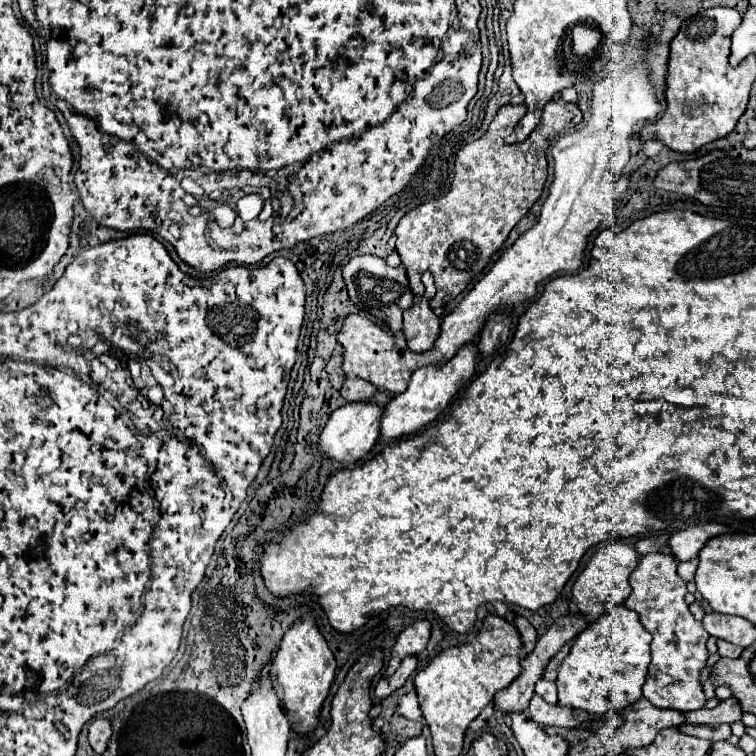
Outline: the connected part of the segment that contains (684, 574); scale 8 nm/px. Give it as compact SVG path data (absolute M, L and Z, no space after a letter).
M698 557L686 561L686 563L678 563L678 575L688 583L688 581L694 581L694 573L696 573L696 567L698 567Z

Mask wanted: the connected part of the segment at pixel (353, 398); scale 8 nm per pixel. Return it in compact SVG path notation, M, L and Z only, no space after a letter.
M348 377L342 387L340 387L340 395L350 401L350 403L356 403L356 401L370 401L376 393L376 387L364 379L356 379L356 377Z

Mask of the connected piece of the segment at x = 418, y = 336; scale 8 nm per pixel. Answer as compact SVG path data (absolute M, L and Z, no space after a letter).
M430 271L422 275L422 283L426 285L426 293L412 307L404 311L404 327L402 327L408 347L416 353L432 349L440 331L440 319L428 305L430 299L436 295L436 285Z

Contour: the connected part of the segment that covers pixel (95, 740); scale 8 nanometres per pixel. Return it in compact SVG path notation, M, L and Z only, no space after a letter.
M96 719L92 725L90 725L90 731L88 731L88 741L90 741L90 747L102 755L106 745L108 745L108 739L112 735L112 727L110 727L110 721L108 719Z

